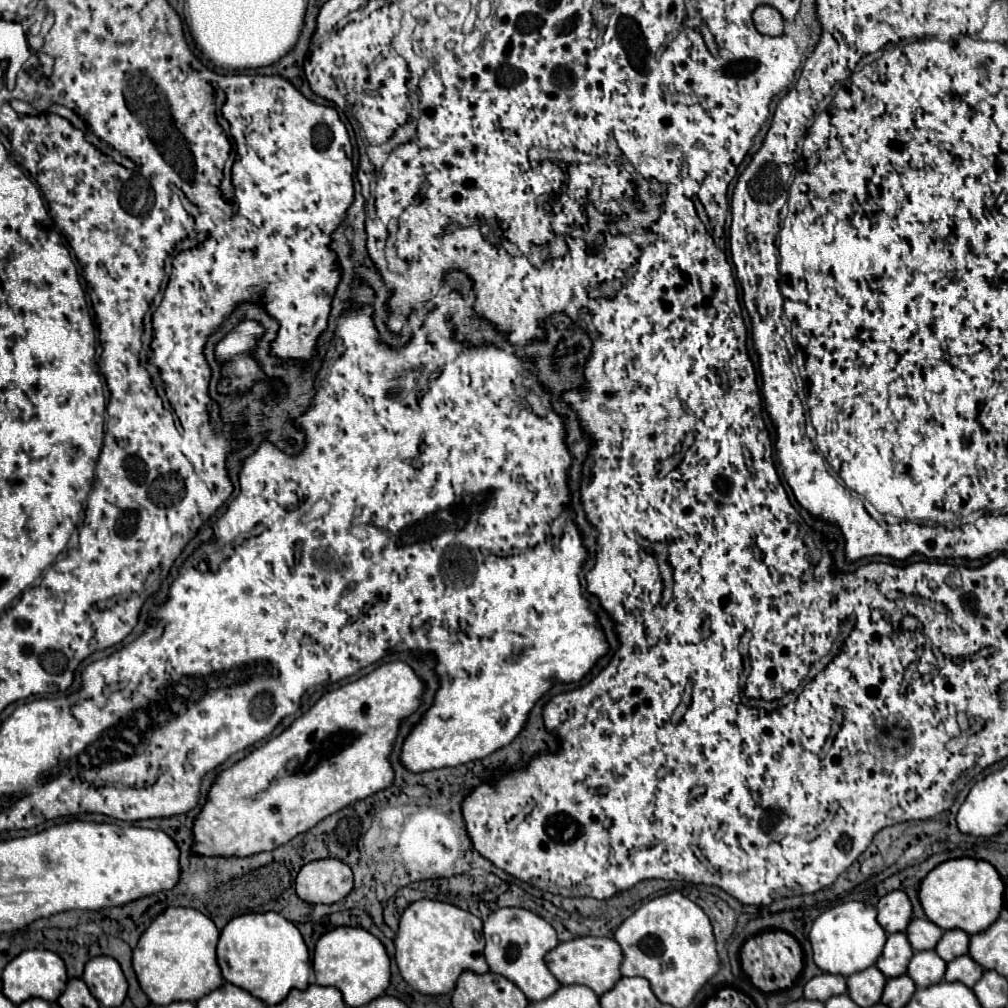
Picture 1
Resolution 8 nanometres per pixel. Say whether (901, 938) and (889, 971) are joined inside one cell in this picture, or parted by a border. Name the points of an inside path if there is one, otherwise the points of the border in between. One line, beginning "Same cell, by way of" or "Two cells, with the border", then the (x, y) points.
Same cell, by way of (898, 961)

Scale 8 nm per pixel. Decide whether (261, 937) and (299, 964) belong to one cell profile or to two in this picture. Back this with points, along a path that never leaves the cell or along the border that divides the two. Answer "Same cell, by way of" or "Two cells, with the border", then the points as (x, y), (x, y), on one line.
Same cell, by way of (283, 944)

